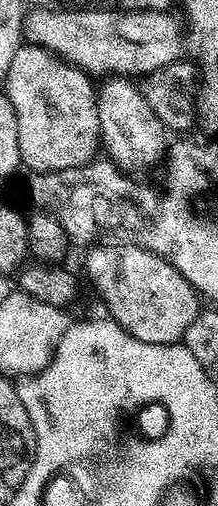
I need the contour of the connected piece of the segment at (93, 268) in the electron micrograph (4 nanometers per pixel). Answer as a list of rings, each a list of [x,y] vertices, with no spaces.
[[[95,244],[86,252],[87,274],[91,277],[100,300],[107,305],[106,313],[114,318],[122,330],[129,332],[137,340],[145,340],[145,344],[164,346],[170,342],[178,343],[182,339],[189,324],[193,324],[193,320],[199,315],[201,298],[195,287],[166,258],[132,245]]]

